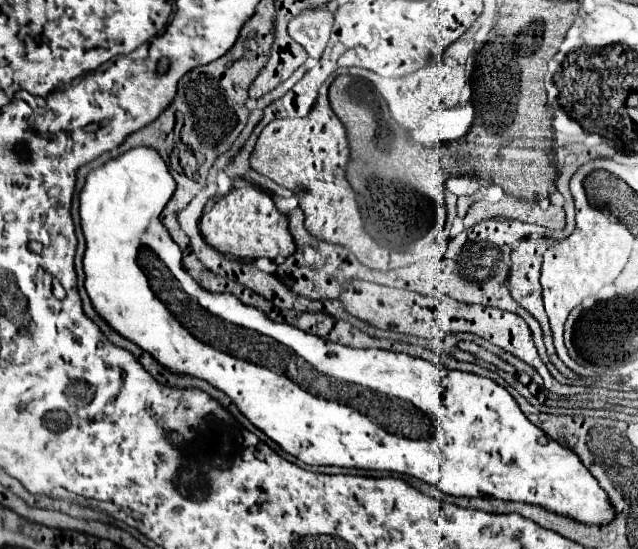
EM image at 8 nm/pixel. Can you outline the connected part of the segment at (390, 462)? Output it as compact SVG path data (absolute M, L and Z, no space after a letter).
M133 148L125 154L121 154L119 158L113 158L107 164L91 170L87 176L87 184L81 192L81 226L83 226L85 240L87 240L87 250L85 250L85 258L83 258L85 290L91 298L95 312L115 332L119 332L123 338L135 342L139 348L149 352L165 370L169 370L173 374L187 374L187 376L205 380L211 386L225 392L231 398L231 402L239 408L239 412L253 426L257 426L273 442L277 442L281 446L281 450L285 450L287 454L299 458L301 462L305 462L309 466L343 466L343 468L363 468L363 470L385 470L385 472L409 474L409 476L421 478L429 484L435 484L439 490L443 490L451 496L467 498L487 496L501 498L501 500L513 500L513 502L537 504L545 510L575 518L579 522L597 524L597 526L601 526L603 522L609 522L615 516L611 504L607 502L607 494L595 482L591 472L581 464L579 456L573 450L559 446L555 440L551 440L547 434L543 434L535 424L531 424L521 414L517 402L509 396L509 392L505 388L501 388L499 384L495 384L493 380L487 380L487 378L481 378L475 374L467 374L467 372L455 372L455 370L447 370L445 378L441 380L441 370L427 360L413 358L413 356L407 356L401 352L373 350L373 348L359 350L359 348L349 348L343 344L327 342L325 338L315 338L313 334L307 334L303 330L295 330L295 326L269 320L261 310L255 310L251 306L243 306L233 294L207 294L207 290L201 290L201 286L195 280L191 280L189 274L181 268L183 252L179 252L179 246L171 240L171 236L167 234L165 226L159 220L159 214L163 212L165 204L169 202L171 194L175 192L175 180L167 178L167 174L169 174L169 170L155 150Z

